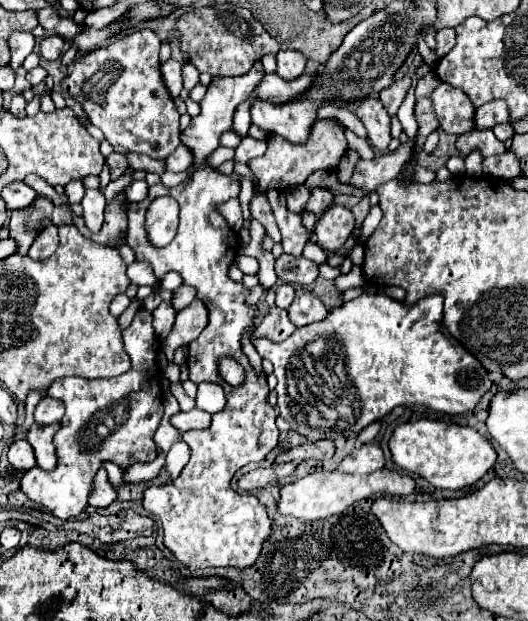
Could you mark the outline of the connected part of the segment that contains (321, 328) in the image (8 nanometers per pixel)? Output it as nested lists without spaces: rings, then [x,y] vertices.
[[[362,294],[332,308],[324,320],[298,328],[282,342],[254,338],[252,344],[258,354],[274,364],[274,374],[278,378],[278,408],[288,408],[290,402],[286,394],[288,360],[316,338],[336,338],[336,342],[344,348],[346,372],[356,388],[360,408],[350,430],[360,432],[368,424],[384,418],[392,412],[392,408],[404,404],[422,404],[448,414],[464,414],[474,410],[478,400],[490,390],[492,382],[482,364],[466,352],[462,344],[458,344],[448,332],[440,332],[442,300],[442,296],[434,294],[408,306],[386,294]]]

